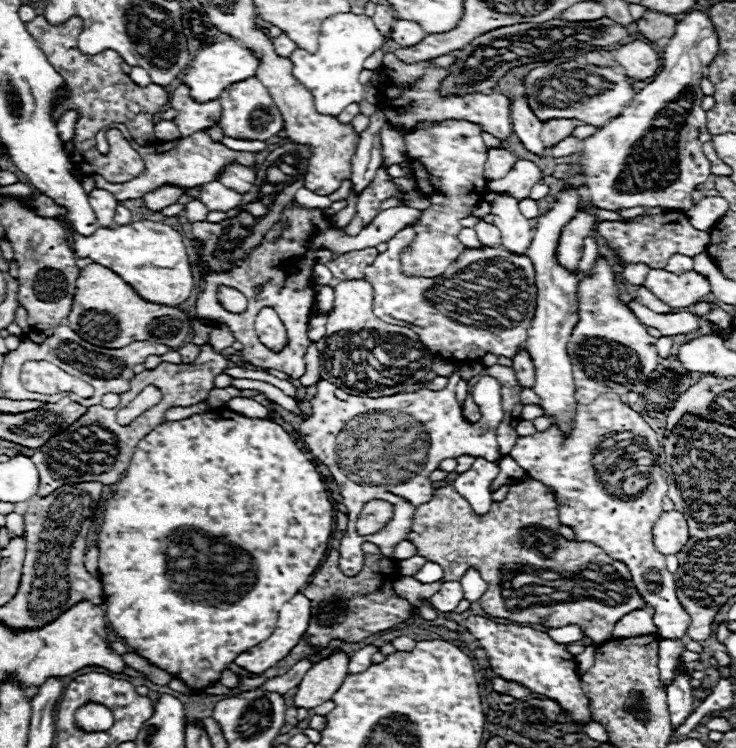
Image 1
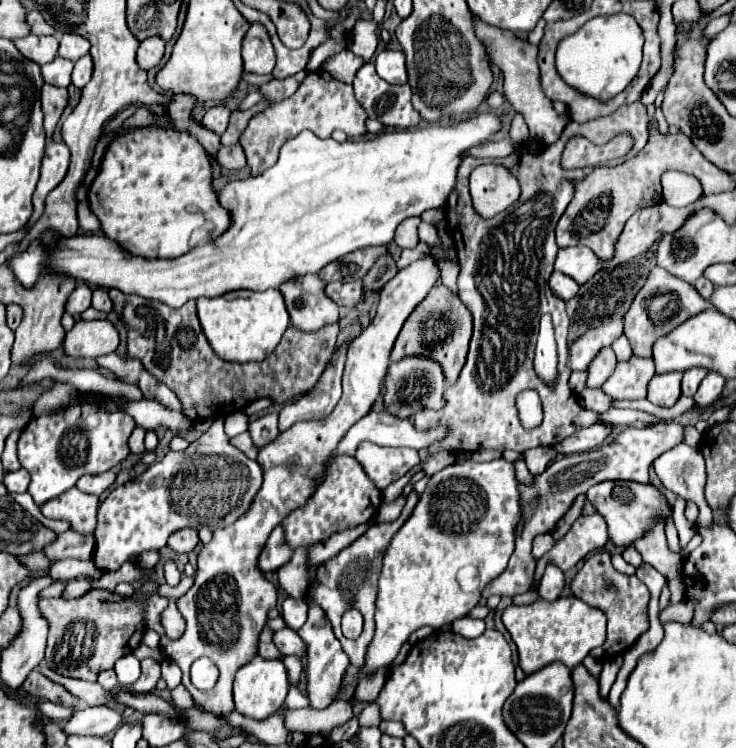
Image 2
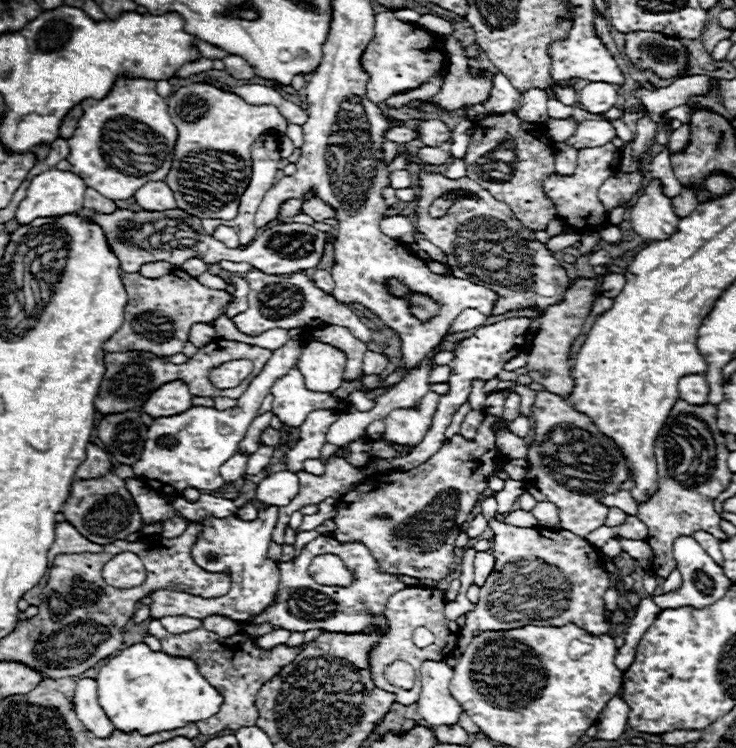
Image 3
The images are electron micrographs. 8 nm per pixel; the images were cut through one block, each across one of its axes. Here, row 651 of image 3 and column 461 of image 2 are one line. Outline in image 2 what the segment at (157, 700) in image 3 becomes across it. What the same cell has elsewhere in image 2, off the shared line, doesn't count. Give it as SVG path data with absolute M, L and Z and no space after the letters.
M488 112L488 114L474 114L474 116L470 116L468 120L462 120L462 122L458 122L458 124L446 126L446 128L442 128L442 126L430 128L430 126L428 126L428 128L424 128L424 130L400 130L400 132L394 132L394 134L378 136L376 140L358 140L358 142L346 140L344 144L338 144L338 142L334 142L332 138L322 140L322 138L314 136L310 130L304 130L304 132L300 132L296 138L288 140L288 142L280 148L280 158L278 158L278 162L276 162L274 166L270 166L266 172L262 172L262 174L258 174L258 176L250 176L250 178L246 178L246 180L234 180L234 182L226 184L226 186L218 192L220 204L222 204L224 208L232 208L232 224L230 224L230 228L228 228L220 238L216 238L214 242L204 244L204 246L198 246L198 248L190 250L188 254L184 254L184 256L180 256L180 258L176 258L176 260L156 260L156 262L154 262L154 260L138 258L138 256L132 256L132 254L124 252L118 244L114 244L112 240L104 238L102 234L92 234L92 232L74 234L74 238L60 238L60 236L56 236L54 248L48 250L48 246L44 246L44 236L46 236L46 232L44 232L40 238L32 240L24 252L16 250L12 256L8 256L8 258L6 258L6 264L10 266L10 270L12 270L12 274L16 276L16 280L18 280L24 288L28 288L28 290L32 290L44 274L66 274L66 276L74 278L76 282L100 286L100 288L106 288L106 290L118 288L118 290L124 292L124 294L136 294L136 296L142 296L142 298L150 298L150 300L164 302L164 304L170 306L170 308L180 308L180 306L186 304L188 300L196 300L196 298L202 298L202 296L206 296L206 298L216 298L216 296L222 296L222 294L228 294L228 292L234 292L234 290L266 290L266 288L280 288L282 282L292 282L292 280L298 280L298 278L302 278L302 276L306 276L306 274L318 274L326 264L330 264L330 262L334 262L334 260L338 260L338 258L342 258L342 256L346 256L346 254L350 254L350 252L354 252L354 250L358 250L358 248L366 248L366 246L386 246L386 244L394 238L394 230L396 230L396 226L398 226L402 220L406 220L406 218L410 218L410 216L420 216L420 214L422 214L424 210L428 210L428 208L442 208L442 206L446 204L446 198L448 198L450 190L452 190L454 184L456 184L456 168L458 168L458 164L460 164L460 154L462 154L466 148L470 148L470 146L474 146L474 144L480 144L480 142L488 140L492 134L496 134L496 132L500 130L500 126L502 126L502 124L500 124L500 118L498 118L496 114L490 114L490 112Z

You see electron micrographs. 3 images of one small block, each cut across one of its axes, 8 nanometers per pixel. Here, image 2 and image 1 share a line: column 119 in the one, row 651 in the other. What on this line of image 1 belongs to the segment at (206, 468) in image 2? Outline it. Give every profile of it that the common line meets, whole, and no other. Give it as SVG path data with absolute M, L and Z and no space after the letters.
M470 616L466 620L466 628L480 640L482 648L488 652L494 674L506 680L520 682L532 692L556 700L574 720L592 720L590 702L580 688L580 680L576 676L576 662L574 656L566 650L566 644L554 642L546 632L518 624L496 624L482 616Z

